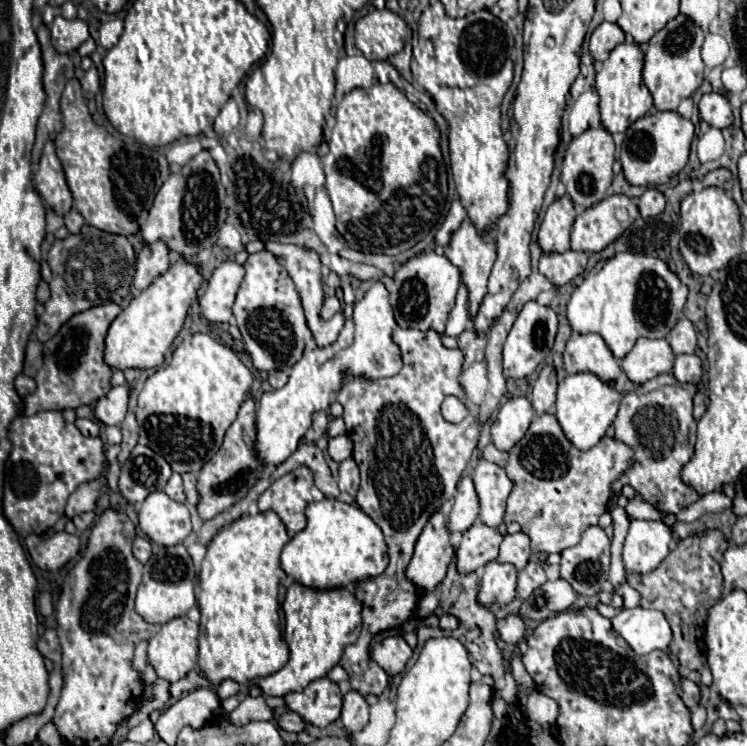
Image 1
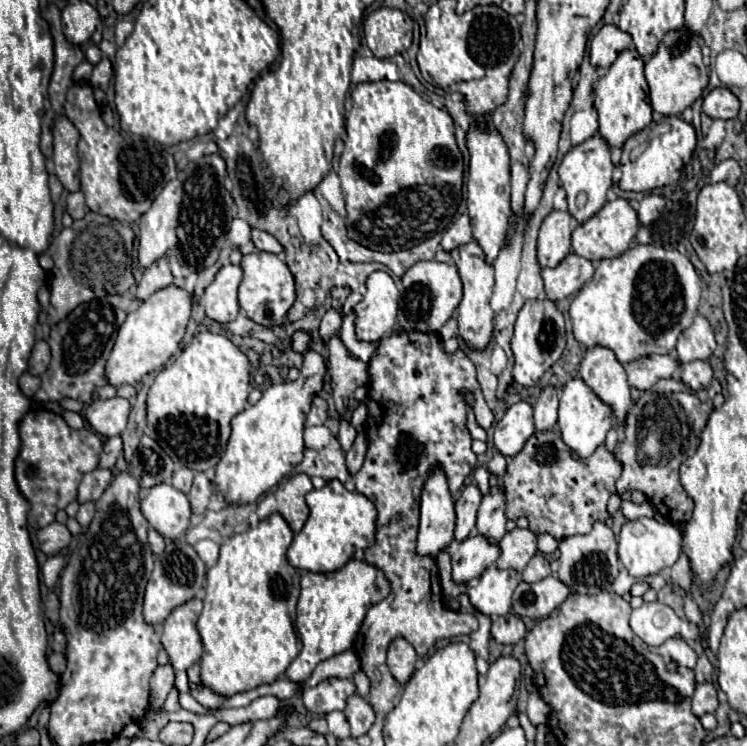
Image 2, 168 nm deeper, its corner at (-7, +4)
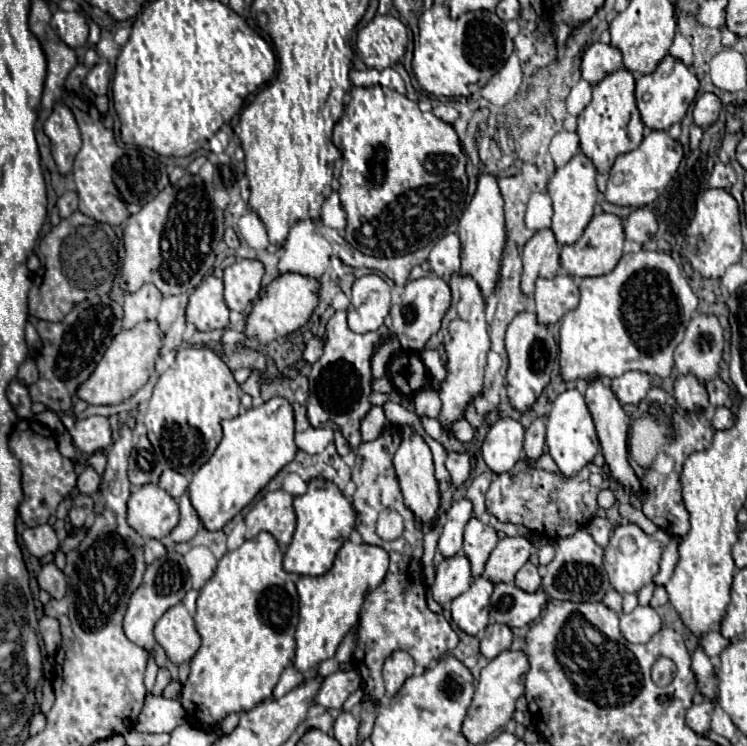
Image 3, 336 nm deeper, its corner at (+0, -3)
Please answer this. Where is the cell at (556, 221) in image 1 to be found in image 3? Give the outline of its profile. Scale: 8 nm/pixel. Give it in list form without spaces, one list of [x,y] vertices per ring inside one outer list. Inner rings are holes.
[[[542,229],[524,245],[522,291],[532,297],[538,277],[556,277],[560,271],[560,245],[552,229]]]

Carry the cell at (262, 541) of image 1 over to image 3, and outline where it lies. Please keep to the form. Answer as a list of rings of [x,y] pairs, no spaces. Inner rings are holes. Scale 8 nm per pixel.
[[[262,531],[254,539],[244,541],[234,551],[228,551],[220,561],[212,579],[200,589],[198,615],[194,623],[202,637],[198,653],[190,661],[190,677],[182,687],[180,703],[188,713],[188,719],[200,727],[214,727],[228,713],[240,709],[252,709],[260,701],[272,697],[272,689],[280,681],[282,671],[294,659],[294,629],[298,623],[298,597],[286,589],[288,573],[282,569],[282,551],[276,539]]]

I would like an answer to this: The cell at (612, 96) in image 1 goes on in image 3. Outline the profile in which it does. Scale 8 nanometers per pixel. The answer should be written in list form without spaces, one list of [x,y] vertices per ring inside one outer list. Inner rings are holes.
[[[616,69],[594,85],[590,105],[582,111],[582,115],[578,115],[576,133],[580,135],[580,151],[594,161],[598,173],[610,171],[618,155],[634,151],[640,145],[644,137],[644,123],[634,99],[634,77],[628,69]]]

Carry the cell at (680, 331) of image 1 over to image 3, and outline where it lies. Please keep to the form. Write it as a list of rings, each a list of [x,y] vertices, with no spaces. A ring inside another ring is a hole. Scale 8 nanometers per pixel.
[[[694,315],[682,343],[674,351],[676,369],[682,375],[694,373],[700,383],[718,373],[722,359],[722,327],[712,315]]]

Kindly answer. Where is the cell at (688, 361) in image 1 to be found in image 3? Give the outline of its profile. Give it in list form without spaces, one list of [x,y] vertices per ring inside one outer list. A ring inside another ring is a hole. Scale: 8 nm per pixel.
[[[680,375],[674,381],[674,397],[686,411],[700,413],[708,407],[706,387],[694,375]]]

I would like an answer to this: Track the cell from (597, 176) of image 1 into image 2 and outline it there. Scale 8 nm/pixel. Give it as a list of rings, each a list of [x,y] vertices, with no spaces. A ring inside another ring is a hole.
[[[595,134],[589,140],[585,140],[583,144],[571,148],[563,162],[559,164],[559,182],[561,188],[567,192],[567,212],[579,222],[587,222],[595,212],[599,212],[603,208],[603,204],[607,202],[607,190],[611,188],[611,174],[613,174],[613,164],[611,164],[611,148],[607,146],[607,142]],[[585,198],[583,204],[579,204],[579,200]]]

